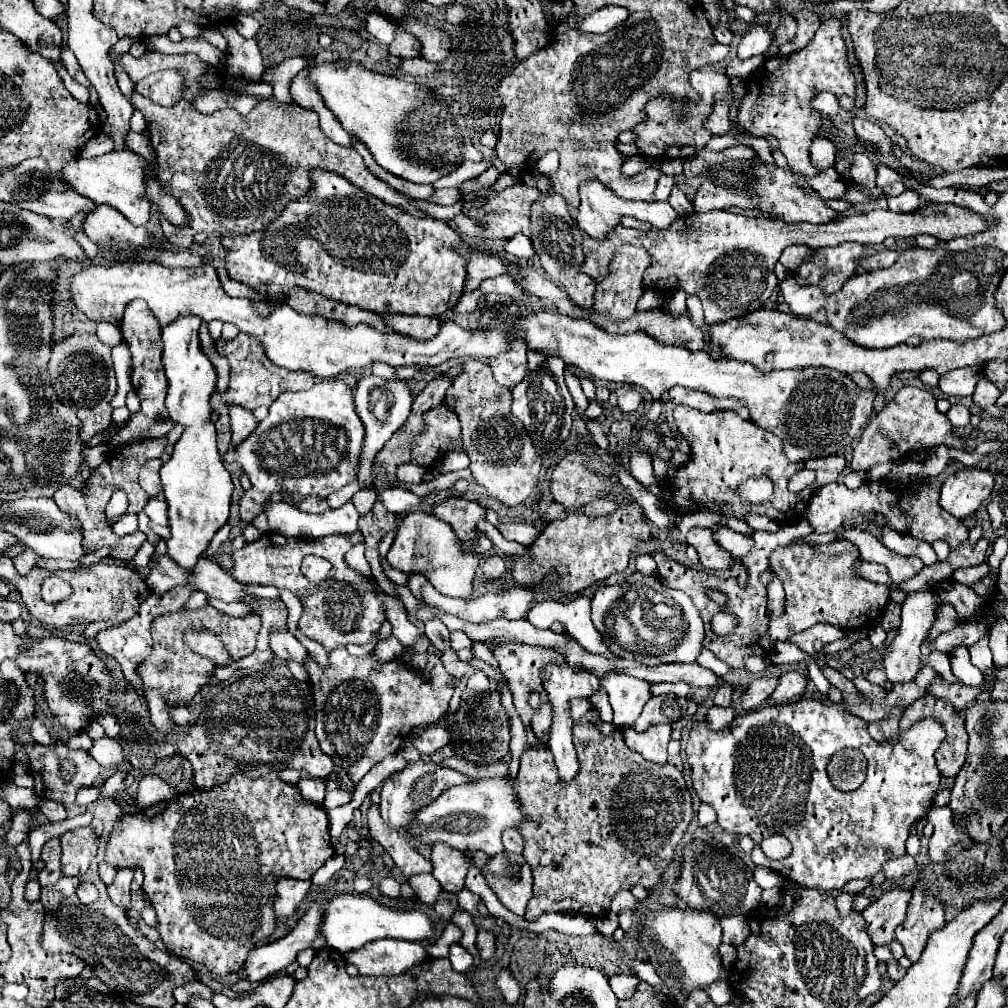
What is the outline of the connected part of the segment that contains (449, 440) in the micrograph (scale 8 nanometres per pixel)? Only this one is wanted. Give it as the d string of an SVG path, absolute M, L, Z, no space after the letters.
M445 402L435 406L433 410L423 414L423 422L427 424L425 432L413 436L411 440L411 458L415 464L423 468L431 468L437 460L441 460L449 452L463 452L463 442L461 442L461 422L453 410Z

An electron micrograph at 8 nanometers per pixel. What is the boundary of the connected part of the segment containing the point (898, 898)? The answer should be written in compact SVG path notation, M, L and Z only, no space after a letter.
M897 890L883 894L877 902L869 904L863 912L867 934L875 946L887 946L895 940L895 928L905 922L905 912L911 900L909 890Z

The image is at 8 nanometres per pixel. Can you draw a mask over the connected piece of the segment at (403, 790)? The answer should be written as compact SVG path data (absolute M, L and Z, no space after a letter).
M421 760L421 762L409 762L405 770L389 776L383 786L381 786L381 818L387 822L389 828L393 830L401 830L407 832L415 822L415 814L429 806L429 802L433 802L433 798L439 798L447 788L455 786L455 784L465 784L471 782L467 776L451 770L451 768L443 768L431 760Z

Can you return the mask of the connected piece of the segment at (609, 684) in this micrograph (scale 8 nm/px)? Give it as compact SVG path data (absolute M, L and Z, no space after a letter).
M607 672L599 678L613 706L613 724L617 728L629 728L641 714L645 702L651 698L649 684L623 672Z

